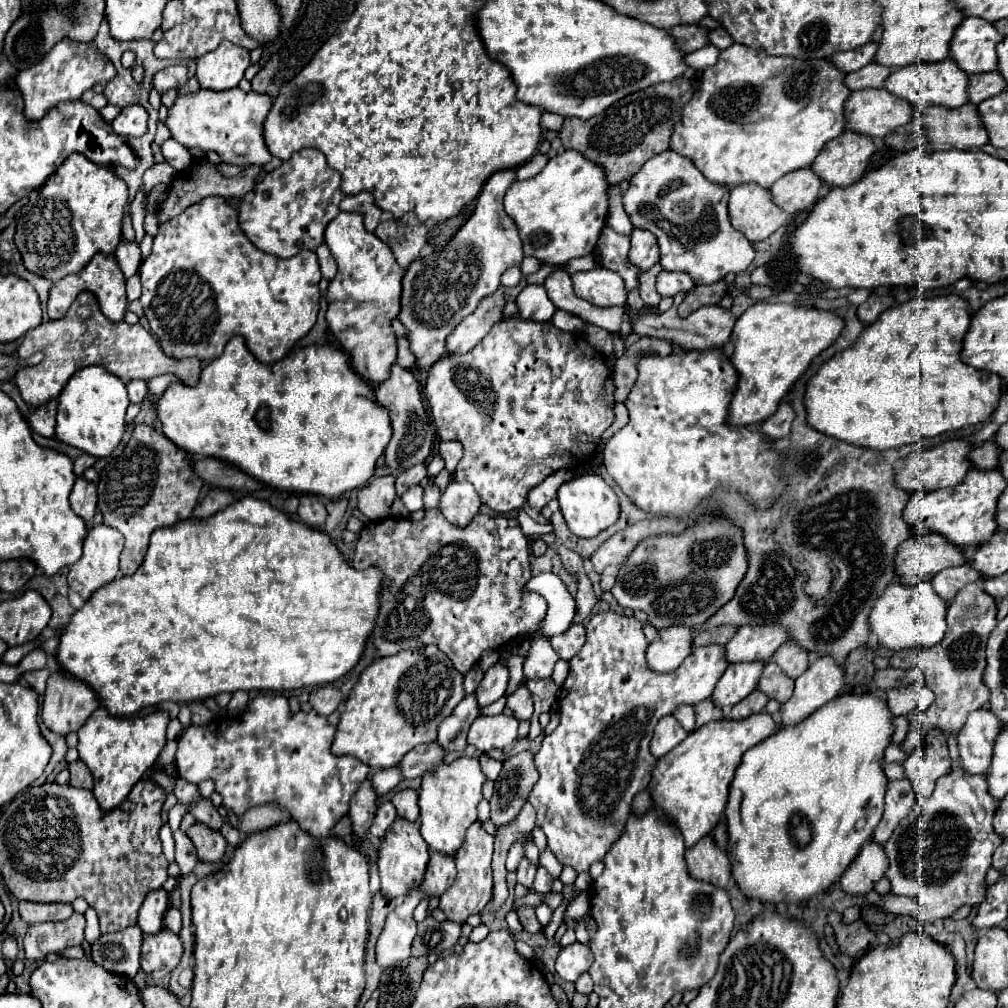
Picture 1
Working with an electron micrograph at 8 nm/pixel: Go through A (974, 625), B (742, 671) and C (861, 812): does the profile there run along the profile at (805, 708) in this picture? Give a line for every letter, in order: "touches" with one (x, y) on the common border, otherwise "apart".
A: apart
B: apart
C: touches (809, 714)

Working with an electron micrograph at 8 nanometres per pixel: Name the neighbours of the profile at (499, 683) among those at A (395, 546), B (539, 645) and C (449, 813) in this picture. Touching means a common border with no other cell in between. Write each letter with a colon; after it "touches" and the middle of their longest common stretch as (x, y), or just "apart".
A: touches (515, 642)
B: touches (530, 647)
C: apart

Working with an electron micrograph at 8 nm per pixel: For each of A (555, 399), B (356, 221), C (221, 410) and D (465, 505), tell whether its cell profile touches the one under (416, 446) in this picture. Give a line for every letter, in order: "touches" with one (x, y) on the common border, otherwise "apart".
A: touches (429, 413)
B: touches (387, 376)
C: touches (389, 419)
D: apart

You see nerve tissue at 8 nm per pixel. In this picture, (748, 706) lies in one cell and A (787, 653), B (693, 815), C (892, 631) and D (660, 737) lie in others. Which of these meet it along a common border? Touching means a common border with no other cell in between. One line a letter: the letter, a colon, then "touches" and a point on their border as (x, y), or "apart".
A: apart
B: touches (745, 717)
C: apart
D: apart

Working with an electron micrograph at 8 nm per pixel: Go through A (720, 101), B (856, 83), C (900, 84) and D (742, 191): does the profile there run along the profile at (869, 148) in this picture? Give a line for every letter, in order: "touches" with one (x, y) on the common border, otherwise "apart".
A: touches (826, 144)
B: apart
C: apart
D: apart

